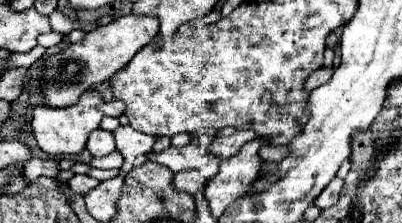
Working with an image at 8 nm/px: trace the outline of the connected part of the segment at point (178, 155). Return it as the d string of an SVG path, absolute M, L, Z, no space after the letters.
M188 143L186 147L168 147L162 153L152 151L146 157L154 163L160 163L160 165L168 167L174 173L186 171L186 169L198 169L198 171L202 171L202 175L206 179L214 177L218 173L218 165L220 165L218 157L206 153L196 143Z

